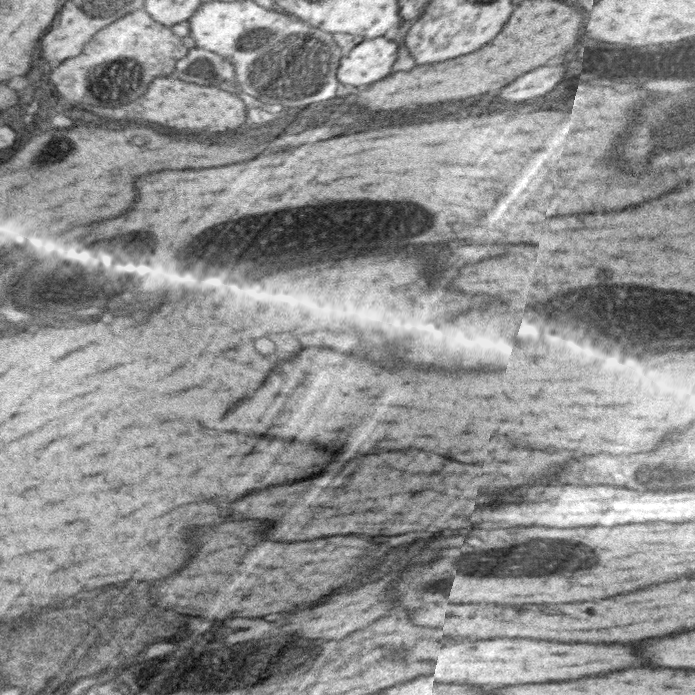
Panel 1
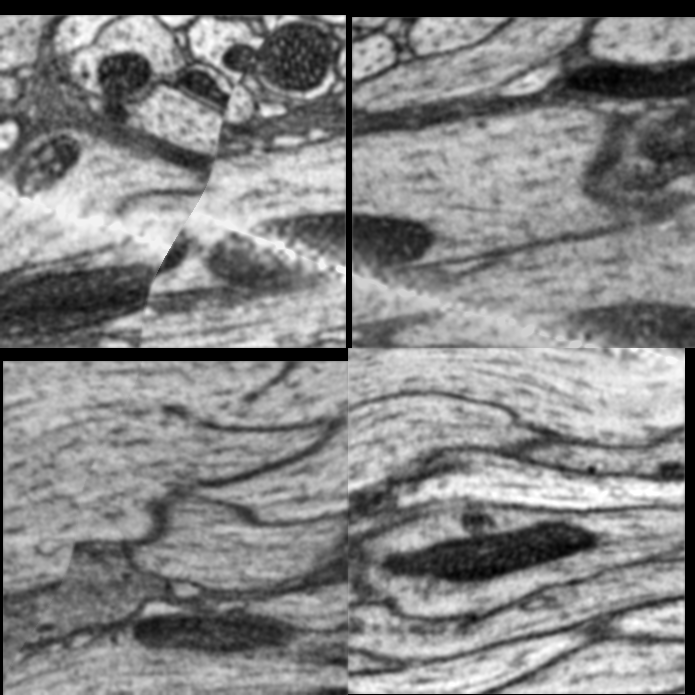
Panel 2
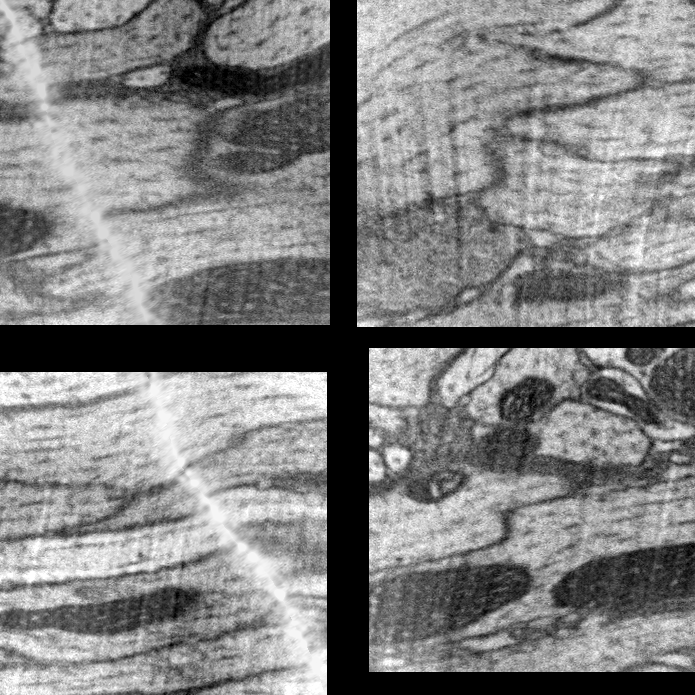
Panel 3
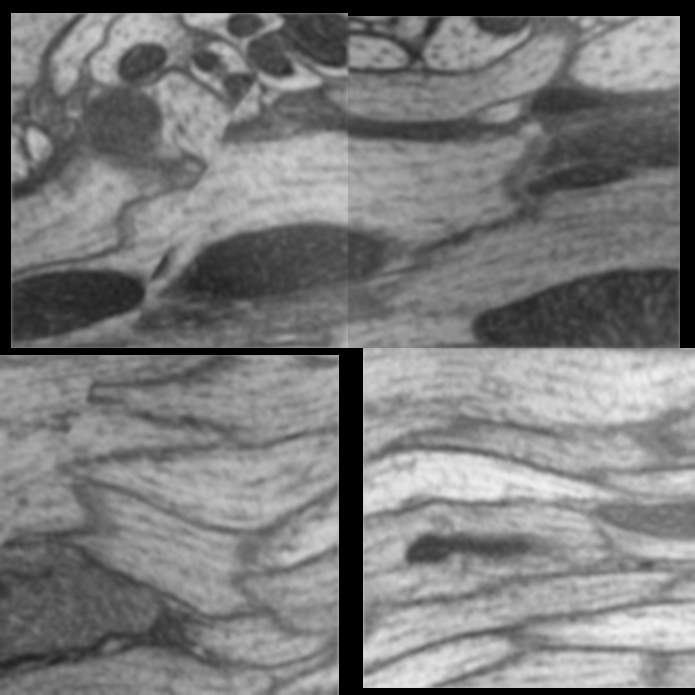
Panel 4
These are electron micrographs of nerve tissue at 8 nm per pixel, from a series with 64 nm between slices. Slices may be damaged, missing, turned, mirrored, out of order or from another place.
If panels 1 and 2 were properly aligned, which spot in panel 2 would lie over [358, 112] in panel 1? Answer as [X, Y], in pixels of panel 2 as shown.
[364, 110]

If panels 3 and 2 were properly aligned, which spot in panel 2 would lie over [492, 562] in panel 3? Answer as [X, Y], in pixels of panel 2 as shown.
[119, 265]

